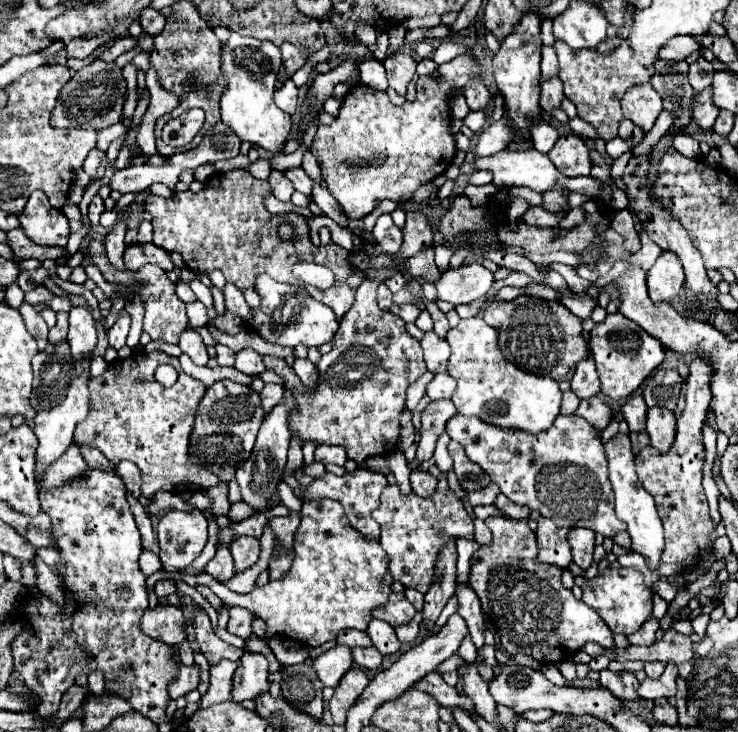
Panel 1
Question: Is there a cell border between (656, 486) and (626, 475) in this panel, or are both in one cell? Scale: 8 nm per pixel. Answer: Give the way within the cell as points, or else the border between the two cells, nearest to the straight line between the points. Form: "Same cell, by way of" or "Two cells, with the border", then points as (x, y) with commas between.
Two cells, with the border (635, 454), (635, 468), (638, 479), (644, 486), (644, 489), (654, 498), (663, 523), (665, 549), (660, 557), (661, 562)

